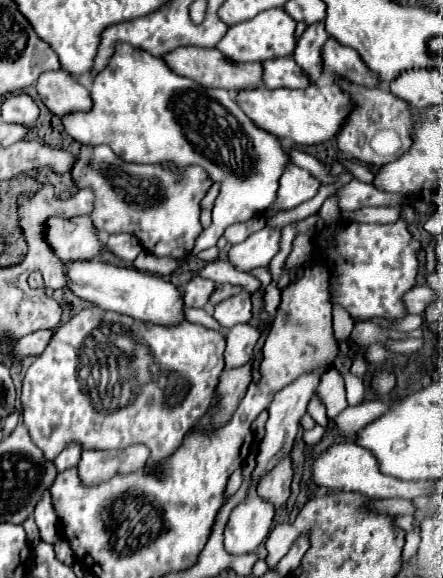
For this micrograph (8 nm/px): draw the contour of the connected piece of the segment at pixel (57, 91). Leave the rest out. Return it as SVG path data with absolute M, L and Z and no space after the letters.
M64 69L42 73L36 87L44 105L58 117L92 109L90 91Z

